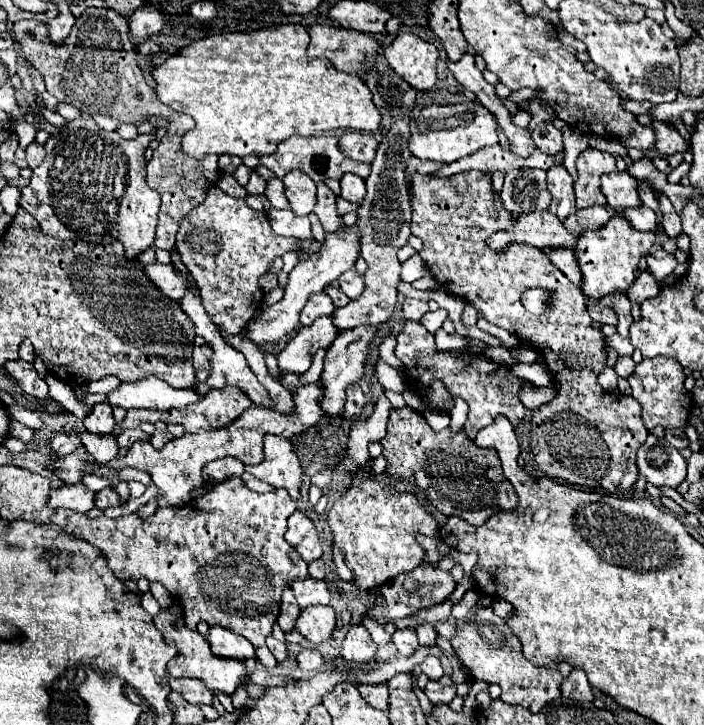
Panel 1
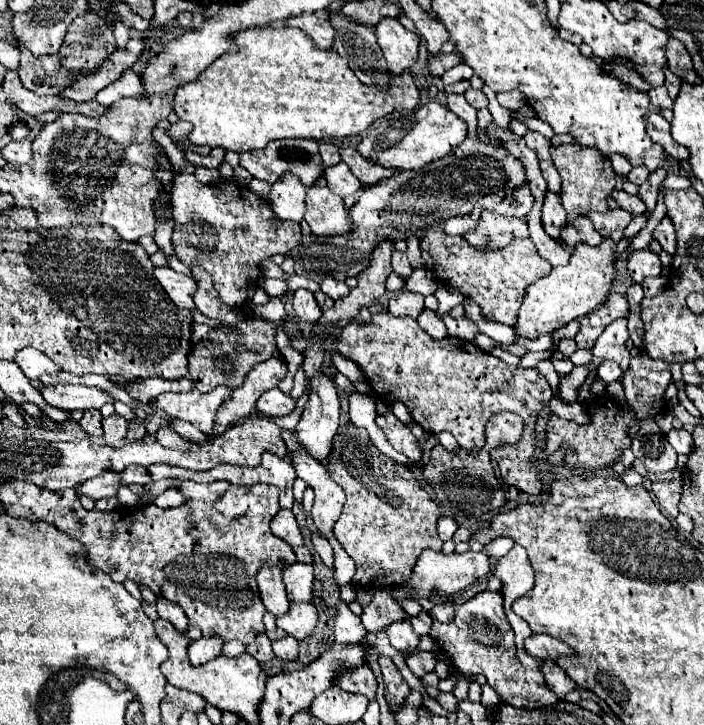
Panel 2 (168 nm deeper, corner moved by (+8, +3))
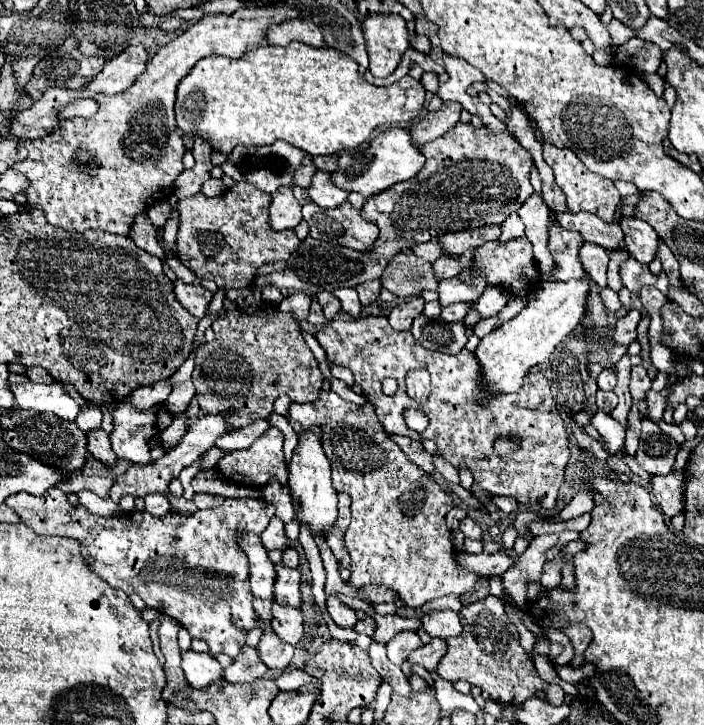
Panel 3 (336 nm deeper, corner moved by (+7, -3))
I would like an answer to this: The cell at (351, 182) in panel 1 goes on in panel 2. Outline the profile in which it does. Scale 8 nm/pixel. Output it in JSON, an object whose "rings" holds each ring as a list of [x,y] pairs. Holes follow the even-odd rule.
{"rings":[[[345,162],[325,168],[325,178],[327,178],[327,188],[333,194],[339,194],[341,198],[355,194],[361,188],[361,182],[353,176],[353,172]]]}

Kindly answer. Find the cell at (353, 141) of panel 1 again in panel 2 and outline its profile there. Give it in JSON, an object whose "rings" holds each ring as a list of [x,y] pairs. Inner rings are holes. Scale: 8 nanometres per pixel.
{"rings":[[[321,142],[321,158],[325,166],[333,166],[337,162],[341,162],[341,148],[331,144],[331,142]]]}

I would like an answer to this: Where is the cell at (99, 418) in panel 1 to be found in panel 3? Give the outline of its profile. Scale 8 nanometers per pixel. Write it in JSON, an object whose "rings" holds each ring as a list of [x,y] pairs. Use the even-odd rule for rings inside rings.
{"rings":[[[102,428],[88,432],[88,450],[104,466],[114,466],[118,462],[116,454],[114,454],[114,450],[110,446],[110,438]]]}

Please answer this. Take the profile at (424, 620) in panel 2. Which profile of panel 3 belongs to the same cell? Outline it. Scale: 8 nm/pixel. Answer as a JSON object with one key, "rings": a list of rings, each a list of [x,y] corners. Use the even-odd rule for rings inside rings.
{"rings":[[[432,610],[428,614],[424,614],[422,618],[422,626],[426,628],[426,632],[434,638],[452,638],[458,636],[462,632],[462,622],[460,622],[460,612],[454,610]]]}

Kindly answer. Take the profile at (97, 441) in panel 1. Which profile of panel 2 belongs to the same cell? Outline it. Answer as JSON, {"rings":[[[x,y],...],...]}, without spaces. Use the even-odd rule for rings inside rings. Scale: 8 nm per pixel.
{"rings":[[[113,414],[109,418],[103,418],[103,440],[107,444],[117,444],[119,440],[123,440],[125,432],[127,432],[127,420],[119,414]]]}

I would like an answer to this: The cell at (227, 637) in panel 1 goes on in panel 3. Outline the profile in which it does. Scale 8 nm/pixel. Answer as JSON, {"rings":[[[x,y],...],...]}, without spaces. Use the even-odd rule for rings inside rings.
{"rings":[[[184,652],[182,654],[182,670],[188,686],[204,688],[222,678],[222,666],[212,654],[198,654],[198,652]]]}

